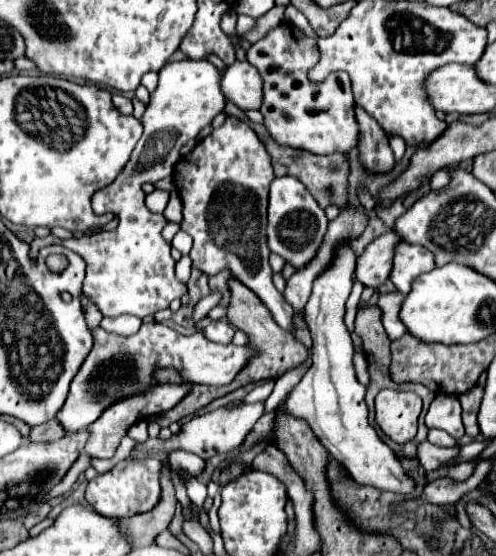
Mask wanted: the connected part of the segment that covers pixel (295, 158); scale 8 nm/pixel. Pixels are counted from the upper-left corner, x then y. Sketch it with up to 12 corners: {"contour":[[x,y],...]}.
{"contour":[[254,124],[276,176],[298,178],[322,208],[344,206],[348,160],[280,146]]}

